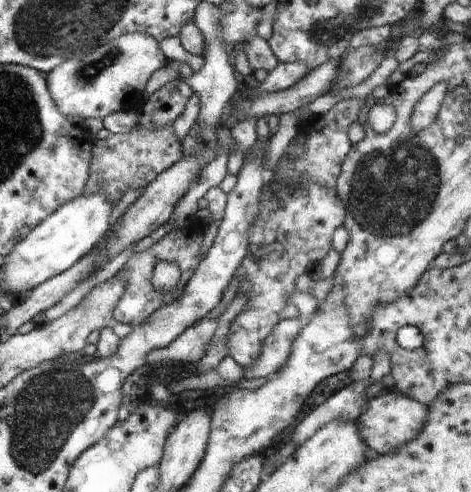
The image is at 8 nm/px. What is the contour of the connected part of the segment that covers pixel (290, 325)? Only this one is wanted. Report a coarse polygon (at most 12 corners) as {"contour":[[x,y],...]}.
{"contour":[[298,319],[279,321],[259,358],[243,368],[246,380],[279,372],[301,330]]}

